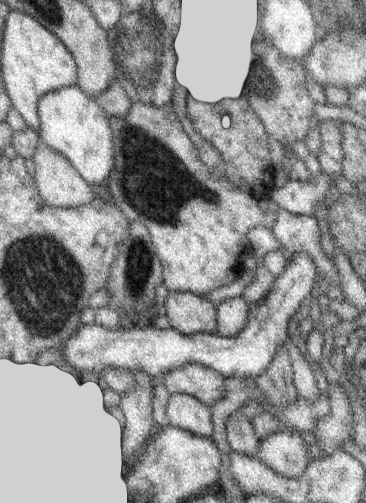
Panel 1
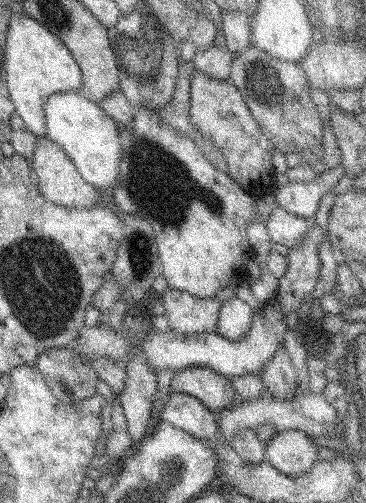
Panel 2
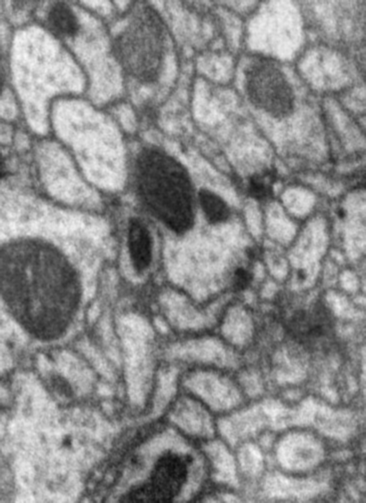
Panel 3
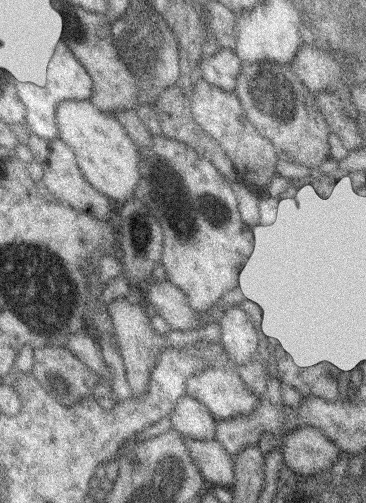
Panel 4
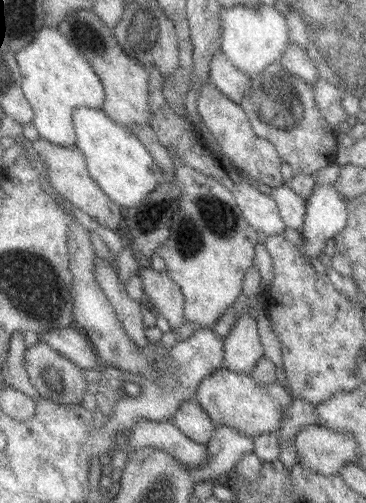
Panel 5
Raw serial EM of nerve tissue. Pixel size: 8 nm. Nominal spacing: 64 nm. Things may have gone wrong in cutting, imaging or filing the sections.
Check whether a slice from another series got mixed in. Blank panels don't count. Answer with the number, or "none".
none

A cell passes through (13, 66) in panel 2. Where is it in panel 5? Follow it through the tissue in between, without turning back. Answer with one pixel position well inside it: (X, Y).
(56, 80)

